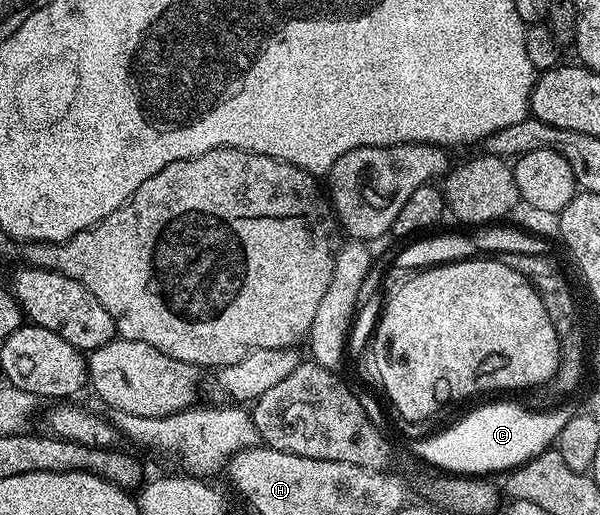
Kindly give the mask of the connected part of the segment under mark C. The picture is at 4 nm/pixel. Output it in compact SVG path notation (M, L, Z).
M566 401L552 410L534 409L534 412L514 403L482 405L453 426L418 440L412 451L418 458L440 468L437 470L452 475L484 477L496 471L505 473L536 457L555 442L563 427L578 415L571 403Z

